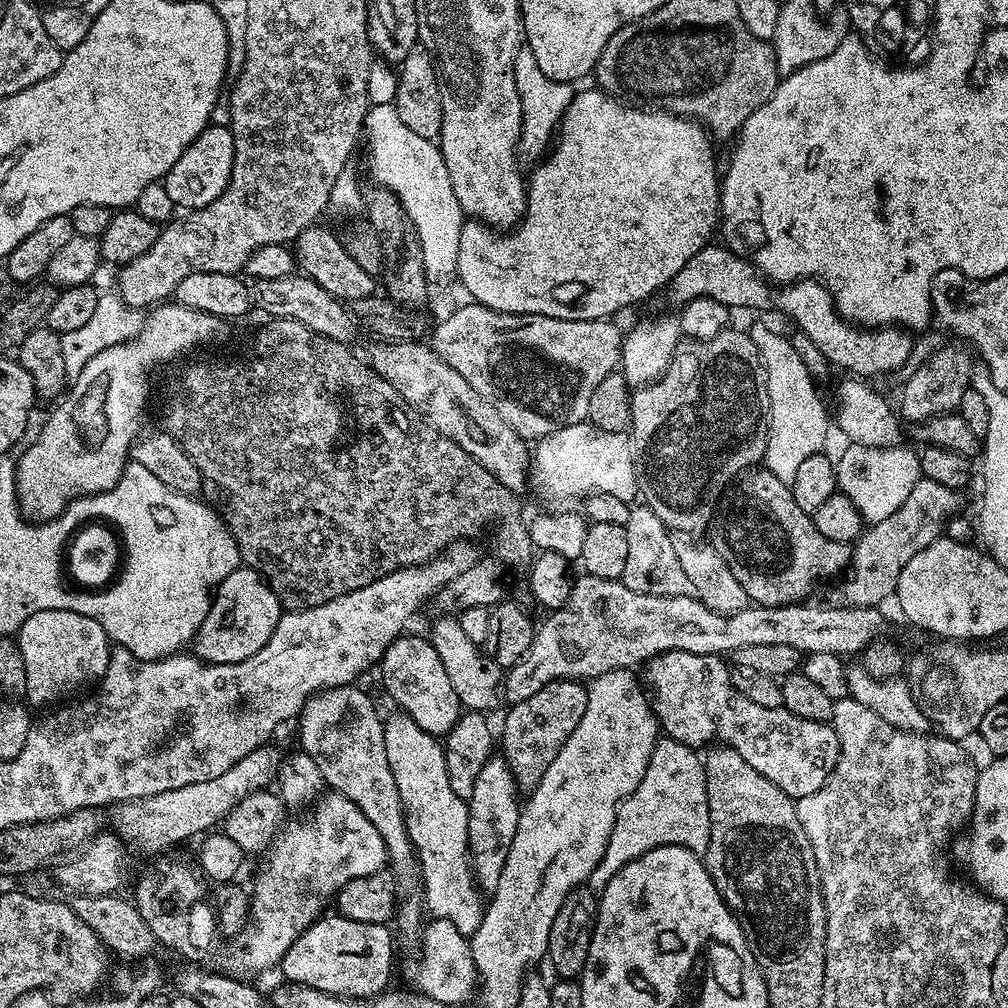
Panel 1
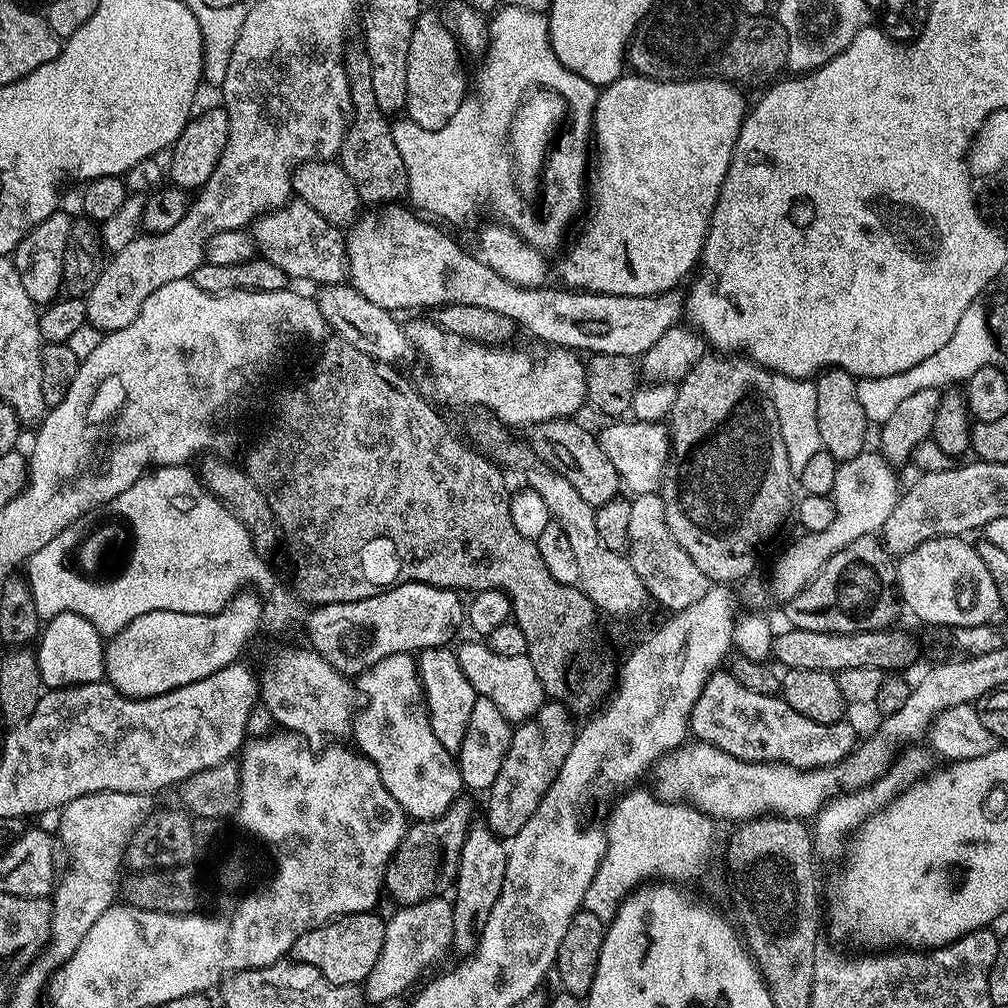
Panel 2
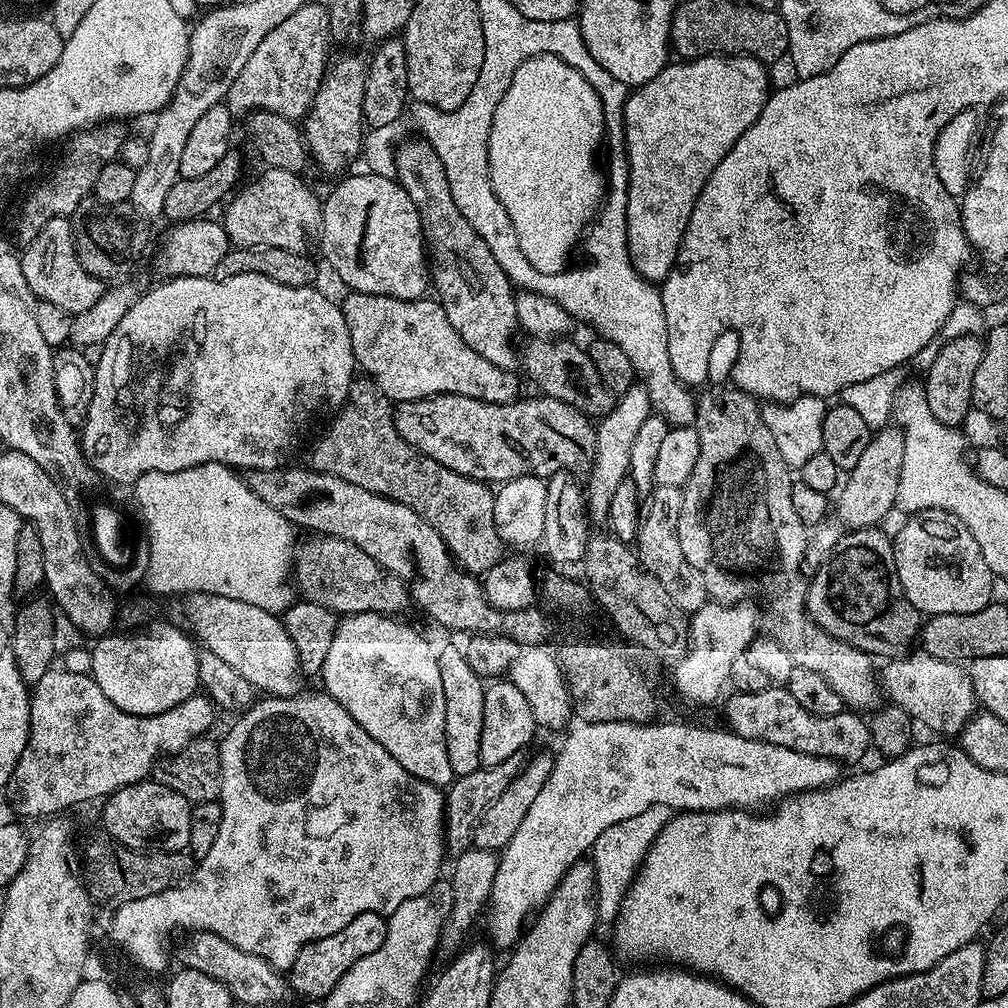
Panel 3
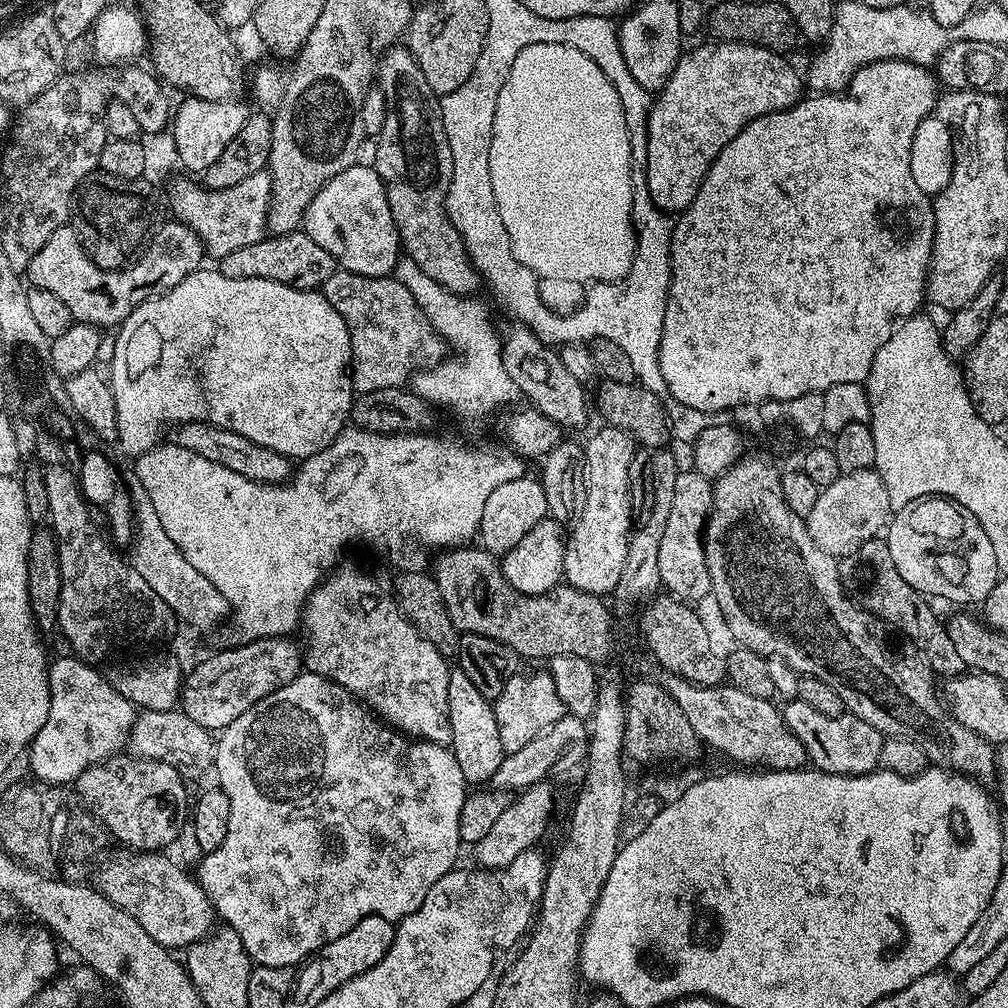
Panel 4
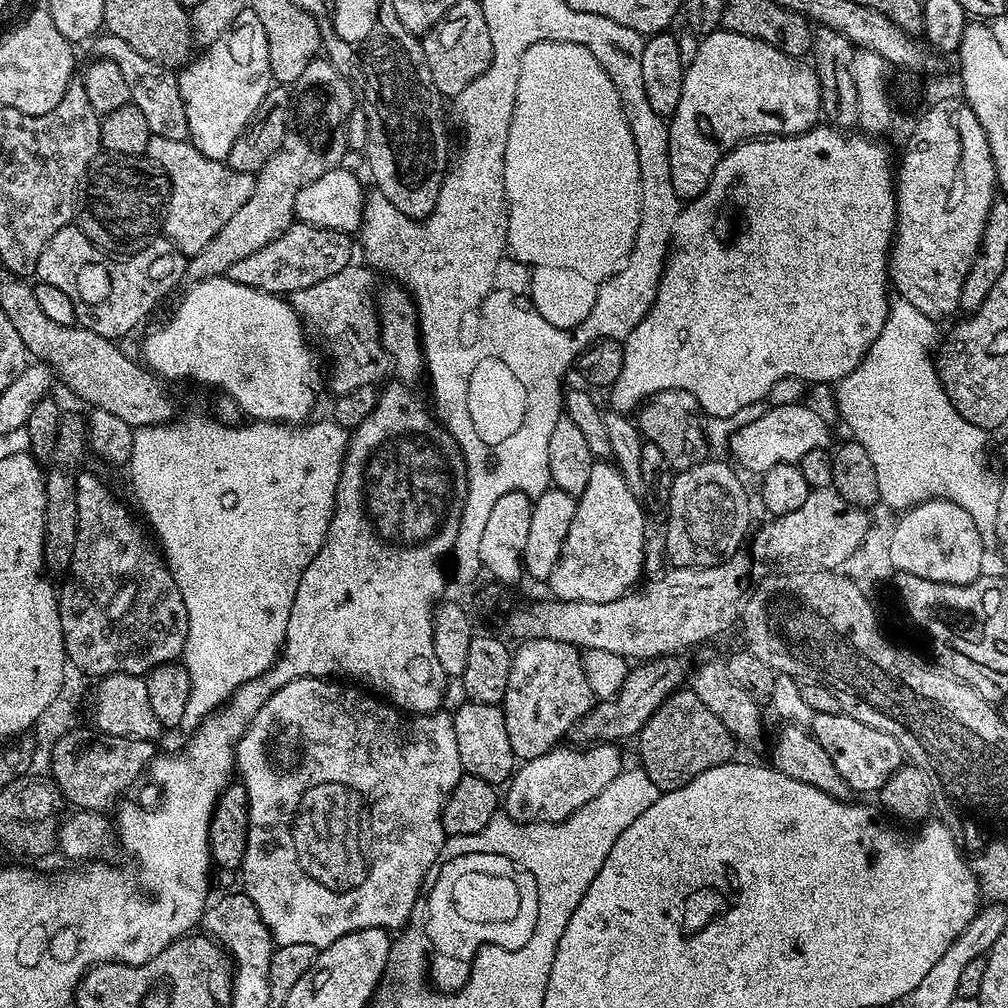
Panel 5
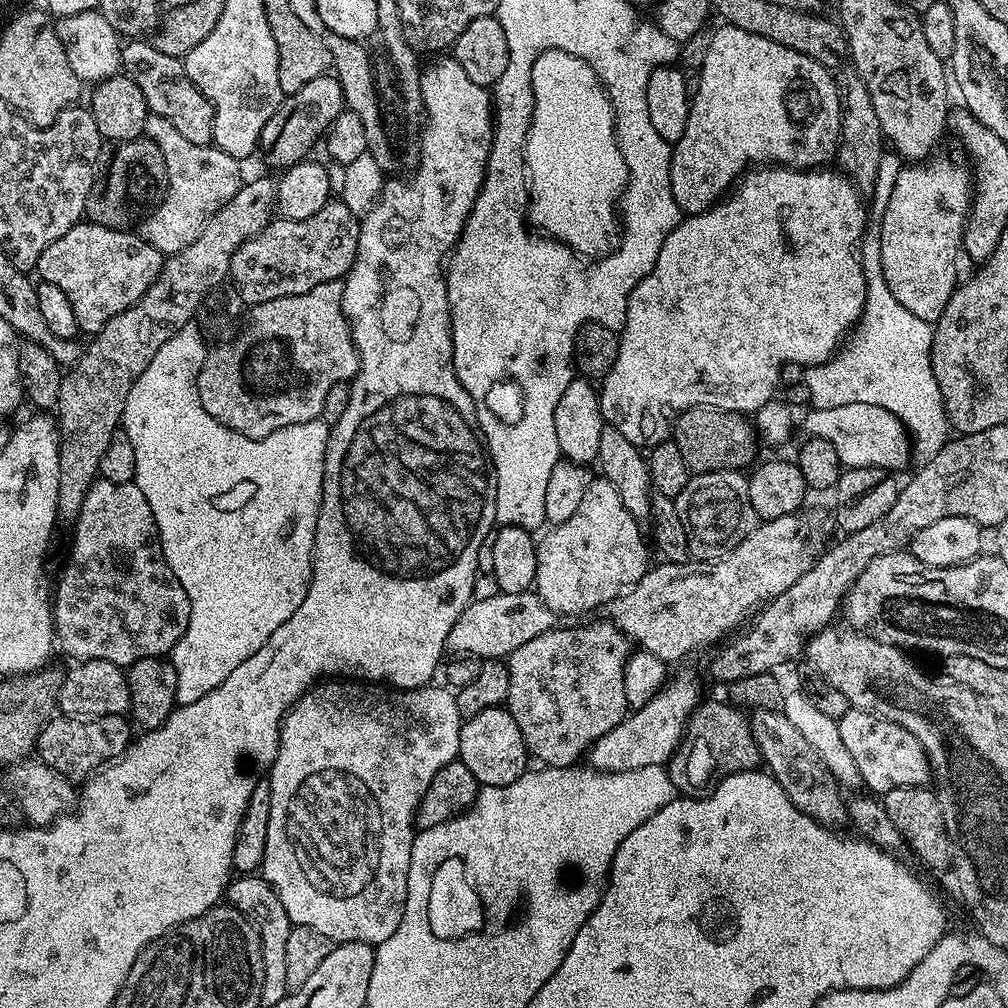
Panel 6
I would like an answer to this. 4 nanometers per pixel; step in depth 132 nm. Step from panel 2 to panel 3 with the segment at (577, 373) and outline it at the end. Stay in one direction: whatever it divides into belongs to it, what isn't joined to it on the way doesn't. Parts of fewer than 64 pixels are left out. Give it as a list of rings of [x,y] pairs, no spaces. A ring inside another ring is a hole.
[[[349,291],[347,295],[348,297],[342,300],[342,307],[346,326],[350,330],[350,346],[354,350],[359,371],[376,383],[380,395],[385,396],[388,401],[421,400],[445,392],[466,398],[478,398],[482,402],[511,404],[521,395],[520,380],[515,376],[517,373],[494,366],[494,362],[486,362],[482,354],[470,350],[470,346],[462,342],[458,330],[450,326],[450,318],[446,318],[446,310],[442,310],[439,300],[403,300],[353,291]]]

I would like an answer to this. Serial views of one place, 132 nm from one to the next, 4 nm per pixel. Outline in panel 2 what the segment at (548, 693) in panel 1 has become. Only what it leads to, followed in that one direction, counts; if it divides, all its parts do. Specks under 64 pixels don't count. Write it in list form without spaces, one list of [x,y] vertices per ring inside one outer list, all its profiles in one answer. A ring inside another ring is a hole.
[[[546,702],[529,720],[515,725],[502,770],[498,770],[498,778],[494,778],[486,792],[486,823],[497,836],[514,837],[522,826],[526,826],[526,822],[530,822],[530,814],[534,814],[534,810],[538,810],[538,802],[546,798],[546,790],[550,790],[554,778],[558,778],[558,770],[562,770],[562,762],[566,762],[566,754],[570,754],[570,746],[574,746],[578,731],[575,722],[573,713],[564,704]]]

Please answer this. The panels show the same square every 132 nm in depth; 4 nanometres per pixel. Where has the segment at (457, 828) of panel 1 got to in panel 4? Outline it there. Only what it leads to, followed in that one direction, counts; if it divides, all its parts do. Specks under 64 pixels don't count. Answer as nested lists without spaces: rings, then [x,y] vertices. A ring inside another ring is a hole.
[[[344,568],[341,572],[333,571],[325,575],[324,579],[316,585],[316,589],[308,595],[307,602],[304,603],[302,613],[302,632],[304,628],[305,636],[302,639],[302,660],[307,671],[316,672],[328,680],[334,681],[338,686],[342,686],[351,696],[356,697],[361,704],[367,706],[377,717],[383,718],[391,727],[407,734],[412,738],[422,740],[432,740],[435,744],[451,745],[452,735],[450,734],[450,718],[448,717],[448,674],[450,671],[449,661],[426,638],[418,634],[418,630],[410,621],[404,617],[400,610],[400,605],[396,603],[391,595],[388,596],[380,589],[380,584],[376,580],[371,580],[364,572],[359,572],[356,568]]]

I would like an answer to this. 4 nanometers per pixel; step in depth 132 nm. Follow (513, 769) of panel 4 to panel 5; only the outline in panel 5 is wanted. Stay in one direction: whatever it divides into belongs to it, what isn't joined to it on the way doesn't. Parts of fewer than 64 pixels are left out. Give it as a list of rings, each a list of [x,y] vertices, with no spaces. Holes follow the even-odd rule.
[[[665,656],[633,667],[619,692],[611,700],[599,701],[573,726],[570,733],[571,743],[576,746],[616,744],[627,736],[635,737],[639,734],[654,714],[654,710],[658,710],[658,706],[662,706],[662,702],[666,702],[670,694],[685,687],[690,676],[690,668],[680,660],[683,659]]]

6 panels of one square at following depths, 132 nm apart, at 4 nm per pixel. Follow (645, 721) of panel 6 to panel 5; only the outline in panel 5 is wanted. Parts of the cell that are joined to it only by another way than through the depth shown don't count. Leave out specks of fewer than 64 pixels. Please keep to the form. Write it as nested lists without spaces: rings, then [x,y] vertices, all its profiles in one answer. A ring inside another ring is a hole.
[[[616,744],[564,747],[557,746],[551,752],[542,754],[538,758],[523,761],[516,771],[512,773],[511,780],[507,781],[506,784],[508,793],[505,791],[502,796],[503,811],[511,820],[519,820],[521,822],[565,820],[567,816],[574,814],[574,810],[586,806],[586,802],[590,802],[590,798],[602,794],[602,790],[606,790],[606,786],[610,786],[610,782],[614,782],[614,778],[618,778],[618,774],[622,770],[619,747]]]

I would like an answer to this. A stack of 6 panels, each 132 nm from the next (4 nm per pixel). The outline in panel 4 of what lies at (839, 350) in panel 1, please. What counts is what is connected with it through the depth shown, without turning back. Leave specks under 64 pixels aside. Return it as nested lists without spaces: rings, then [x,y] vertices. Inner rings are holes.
[[[355,163],[342,170],[342,174],[330,178],[330,182],[314,194],[314,202],[310,202],[304,215],[302,230],[314,238],[326,254],[333,256],[345,272],[370,278],[392,276],[396,263],[402,259],[402,245],[394,214],[390,214],[384,183],[375,167],[367,168]]]

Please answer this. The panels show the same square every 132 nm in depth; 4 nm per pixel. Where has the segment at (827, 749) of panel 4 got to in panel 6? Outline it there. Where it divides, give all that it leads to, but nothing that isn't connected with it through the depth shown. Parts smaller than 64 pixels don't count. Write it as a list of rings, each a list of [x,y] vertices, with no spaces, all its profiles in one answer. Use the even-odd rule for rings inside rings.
[[[851,706],[846,710],[846,714],[839,716],[838,721],[843,745],[854,758],[863,787],[869,793],[883,794],[895,788],[918,788],[929,783],[928,755],[922,750],[922,742],[918,742],[918,738],[914,738],[910,730]]]

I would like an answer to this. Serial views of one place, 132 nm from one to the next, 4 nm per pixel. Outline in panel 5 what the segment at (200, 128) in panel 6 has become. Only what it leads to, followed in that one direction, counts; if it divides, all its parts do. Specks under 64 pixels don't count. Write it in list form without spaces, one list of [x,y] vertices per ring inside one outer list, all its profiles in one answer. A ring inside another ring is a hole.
[[[100,34],[91,41],[90,47],[96,51],[95,55],[102,60],[113,60],[122,70],[122,78],[130,86],[132,95],[131,103],[146,114],[146,126],[150,126],[152,135],[162,138],[174,138],[175,140],[188,140],[188,123],[186,122],[186,106],[182,102],[182,90],[178,90],[176,81],[177,73],[164,64],[150,62],[134,50],[122,38],[111,34]]]

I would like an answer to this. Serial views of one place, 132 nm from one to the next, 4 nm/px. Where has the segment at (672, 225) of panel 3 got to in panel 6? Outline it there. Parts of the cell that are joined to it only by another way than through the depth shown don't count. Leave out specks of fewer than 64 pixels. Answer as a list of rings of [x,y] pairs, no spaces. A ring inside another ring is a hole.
[[[720,26],[716,33],[711,33],[708,49],[706,50],[706,62],[698,69],[700,81],[695,81],[694,91],[690,96],[688,106],[688,117],[686,118],[686,130],[682,138],[672,150],[672,161],[670,162],[670,190],[674,190],[674,202],[678,202],[681,213],[695,214],[705,212],[707,208],[717,203],[733,187],[734,181],[749,166],[760,166],[765,162],[771,162],[776,166],[785,168],[803,168],[805,170],[816,170],[827,160],[831,161],[836,155],[836,146],[840,135],[840,90],[833,73],[824,65],[810,58],[806,54],[798,54],[798,50],[790,50],[770,38],[762,38],[750,30],[738,30],[731,26]]]

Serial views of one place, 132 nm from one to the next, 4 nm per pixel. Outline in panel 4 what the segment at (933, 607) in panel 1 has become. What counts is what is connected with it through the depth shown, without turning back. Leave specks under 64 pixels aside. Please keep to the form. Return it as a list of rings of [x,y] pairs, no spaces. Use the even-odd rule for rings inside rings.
[[[924,496],[899,509],[887,525],[886,539],[898,574],[925,598],[937,596],[960,604],[956,606],[979,605],[1002,575],[994,558],[994,546],[990,546],[978,518],[947,496]]]

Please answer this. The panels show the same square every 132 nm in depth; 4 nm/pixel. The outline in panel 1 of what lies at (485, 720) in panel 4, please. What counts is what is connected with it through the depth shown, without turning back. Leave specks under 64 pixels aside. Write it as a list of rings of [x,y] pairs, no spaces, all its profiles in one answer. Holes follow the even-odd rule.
[[[401,634],[384,652],[382,669],[384,668],[384,684],[392,695],[396,706],[414,718],[422,730],[430,735],[443,738],[458,722],[462,714],[462,705],[458,694],[454,694],[454,686],[446,674],[446,666],[434,650],[431,639],[420,636]]]

